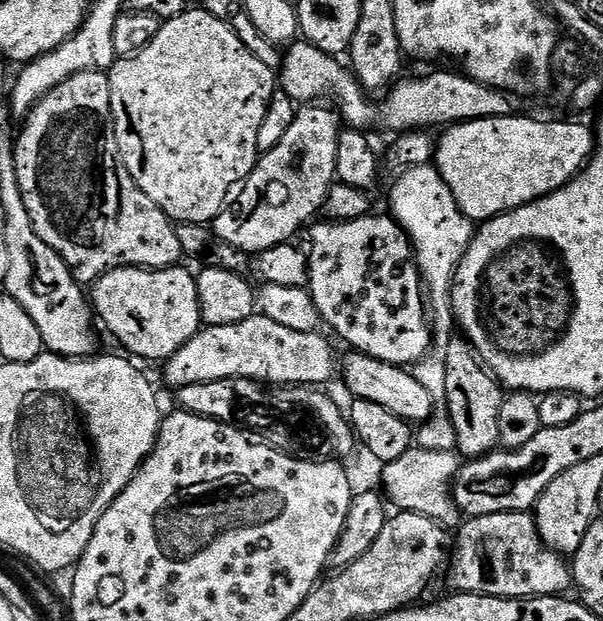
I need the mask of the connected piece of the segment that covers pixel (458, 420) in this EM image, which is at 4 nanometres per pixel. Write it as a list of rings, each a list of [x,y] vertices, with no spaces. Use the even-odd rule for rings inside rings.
[[[462,335],[452,336],[449,343],[449,355],[445,355],[445,391],[448,417],[457,431],[455,449],[464,458],[486,457],[500,448],[499,432],[501,431],[501,403],[504,390],[494,373],[479,360],[470,341]]]

